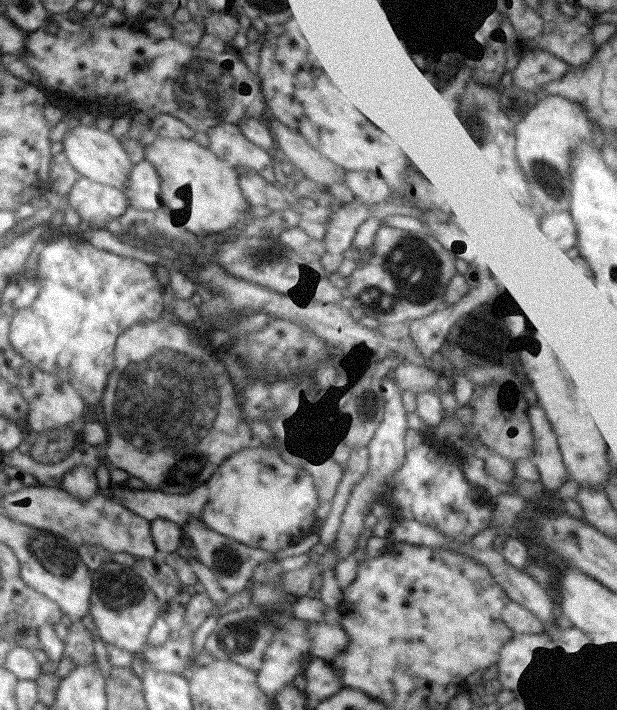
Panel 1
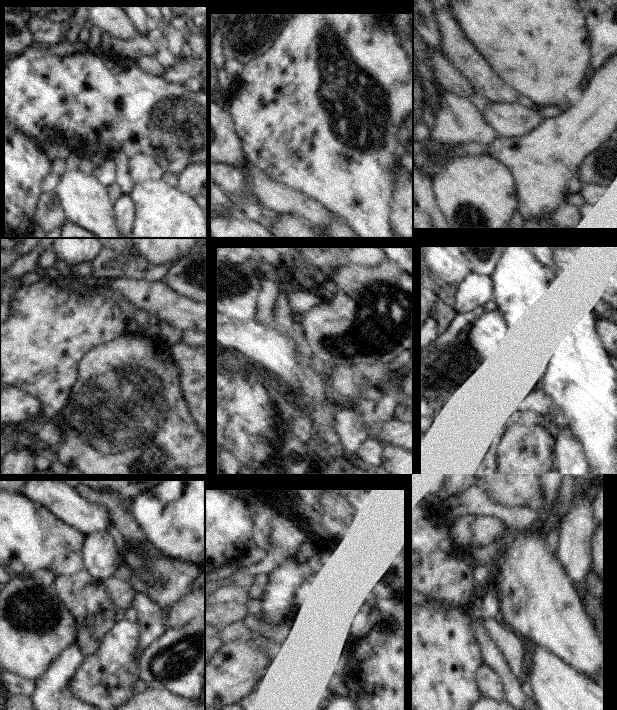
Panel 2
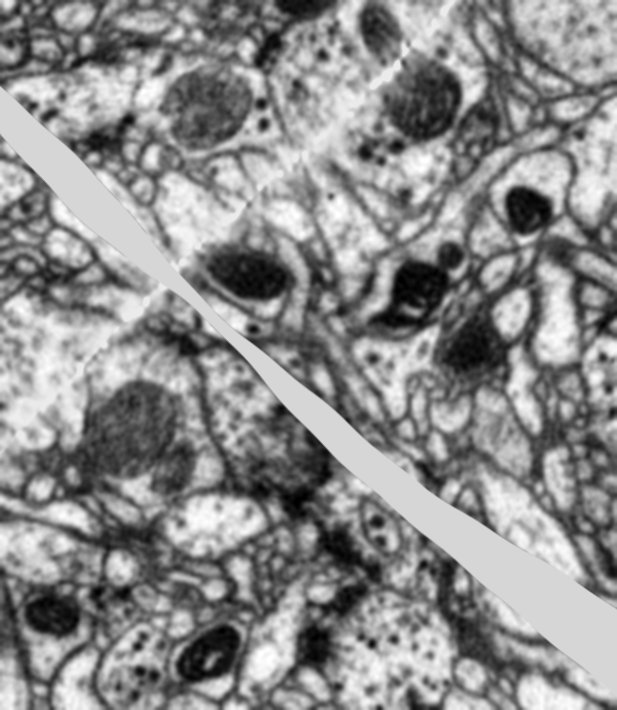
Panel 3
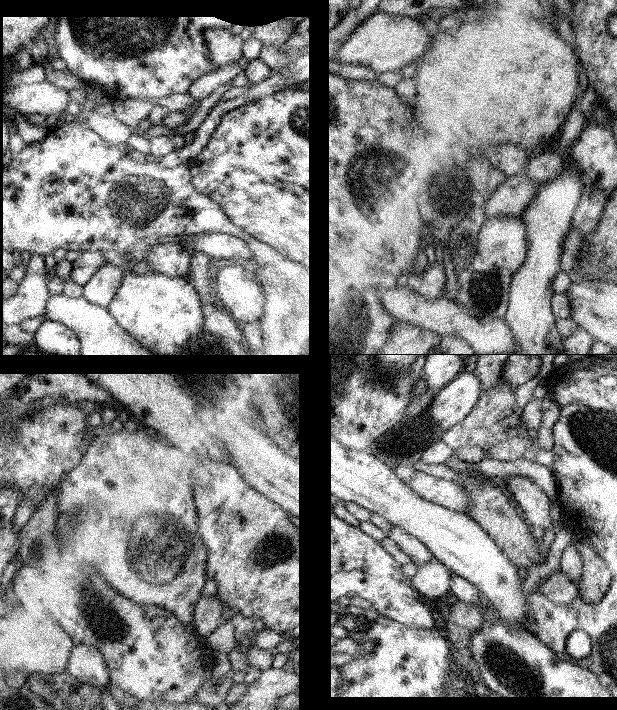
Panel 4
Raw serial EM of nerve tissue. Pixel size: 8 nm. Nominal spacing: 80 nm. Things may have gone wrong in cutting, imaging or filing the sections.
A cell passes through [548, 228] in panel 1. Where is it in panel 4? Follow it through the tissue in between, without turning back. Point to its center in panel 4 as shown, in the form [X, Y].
[441, 366]

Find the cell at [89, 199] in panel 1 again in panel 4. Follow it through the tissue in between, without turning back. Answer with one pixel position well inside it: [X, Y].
[55, 339]

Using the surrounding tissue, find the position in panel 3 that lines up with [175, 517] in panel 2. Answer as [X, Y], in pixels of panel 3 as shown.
[189, 525]

